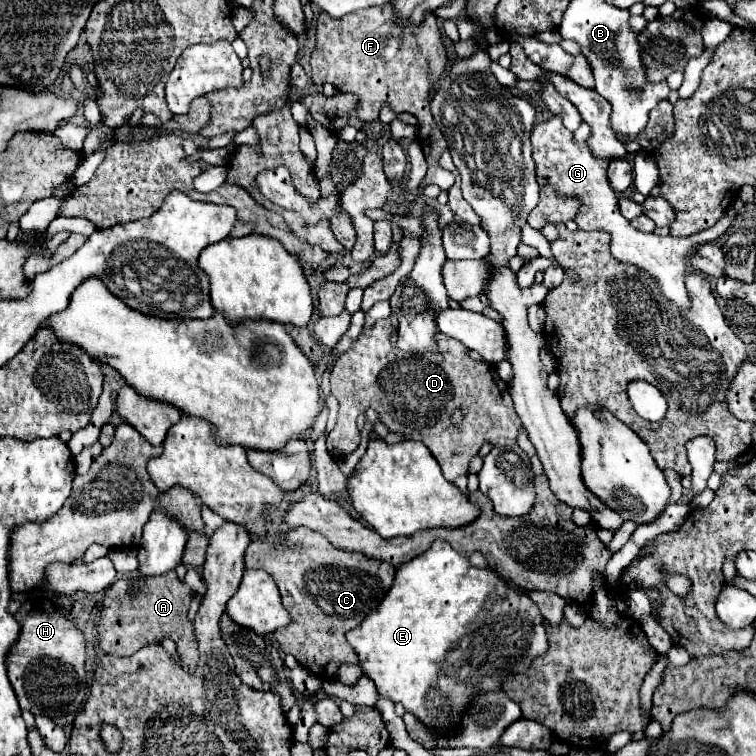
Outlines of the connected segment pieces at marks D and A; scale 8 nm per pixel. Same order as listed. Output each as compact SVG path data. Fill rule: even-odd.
M395 315L387 319L379 319L373 329L363 331L359 339L351 345L347 353L343 353L333 371L331 371L331 393L339 401L339 415L333 431L327 435L327 451L335 461L341 461L349 453L353 453L361 443L361 433L357 429L357 415L373 409L379 415L379 421L389 429L389 433L401 433L407 441L421 441L427 445L427 449L433 453L437 463L441 465L443 477L447 481L455 481L459 475L467 475L469 461L479 453L479 449L489 443L493 447L513 447L517 445L517 435L521 431L521 419L517 417L513 409L513 399L509 395L509 385L503 383L495 371L495 367L487 361L473 361L467 355L467 347L463 343L457 343L457 339L451 339L443 333L435 335L437 339L437 353L425 351L425 361L419 357L409 357L397 347L393 349L391 335L397 331L399 319ZM461 409L463 421L451 423L451 415Z
M169 571L165 575L145 579L141 595L137 595L137 599L133 599L133 603L131 603L129 583L131 583L129 579L117 579L105 591L101 619L99 619L99 625L97 625L99 647L105 653L111 653L111 655L117 655L117 657L129 657L129 655L137 653L141 647L151 645L151 643L161 643L163 637L169 637L181 649L183 669L187 672L189 672L189 669L195 669L199 653L197 653L193 623L187 619L193 589L189 585L185 585L177 577L175 571Z

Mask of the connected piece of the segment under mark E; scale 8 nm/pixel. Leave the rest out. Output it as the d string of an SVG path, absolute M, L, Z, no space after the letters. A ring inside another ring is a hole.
M437 541L425 553L421 553L419 557L415 557L409 563L403 563L401 567L397 567L397 575L395 575L393 587L389 589L389 595L385 595L381 607L377 607L371 615L367 615L353 631L347 631L345 637L347 637L349 645L353 647L355 655L359 657L359 665L361 665L363 675L369 677L375 683L377 693L387 697L387 699L391 699L393 703L403 703L403 707L409 713L419 717L433 731L449 731L457 723L457 717L461 715L461 711L465 711L465 707L469 705L469 699L473 699L479 691L499 689L503 679L509 673L525 673L529 669L531 661L547 651L547 635L545 635L543 617L541 617L537 605L527 595L507 587L493 571L469 567L469 559L467 557L459 555L449 545L437 545Z

